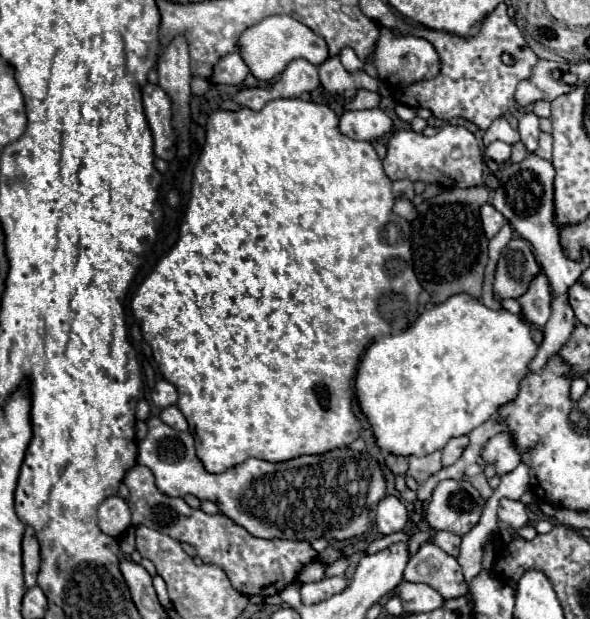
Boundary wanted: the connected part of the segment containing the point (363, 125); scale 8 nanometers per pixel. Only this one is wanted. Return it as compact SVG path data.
M381 105L375 109L345 111L339 117L339 131L345 137L359 139L359 141L379 139L385 133L389 133L389 129L391 129L391 117Z

